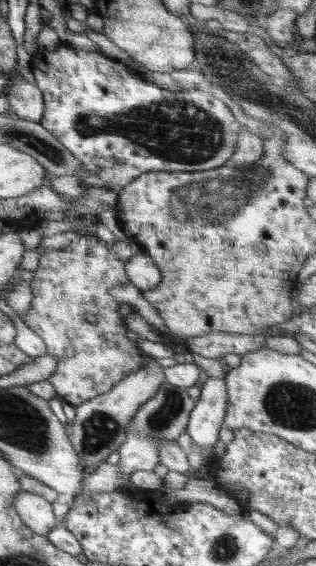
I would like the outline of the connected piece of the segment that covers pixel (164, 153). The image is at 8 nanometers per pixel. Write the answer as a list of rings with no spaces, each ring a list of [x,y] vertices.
[[[63,44],[56,50],[43,52],[39,51],[32,56],[29,69],[36,80],[36,86],[42,91],[45,109],[40,118],[40,126],[58,139],[73,155],[81,162],[81,169],[76,175],[83,175],[86,172],[90,177],[98,176],[107,184],[125,187],[127,184],[138,178],[142,173],[150,171],[164,172],[202,172],[210,169],[217,169],[218,166],[228,164],[229,158],[235,153],[238,133],[242,129],[241,125],[234,119],[234,115],[228,106],[220,99],[214,97],[209,91],[201,91],[199,88],[188,90],[166,90],[166,87],[158,86],[153,82],[141,77],[136,70],[124,65],[124,63],[109,59],[102,53],[87,52]]]

